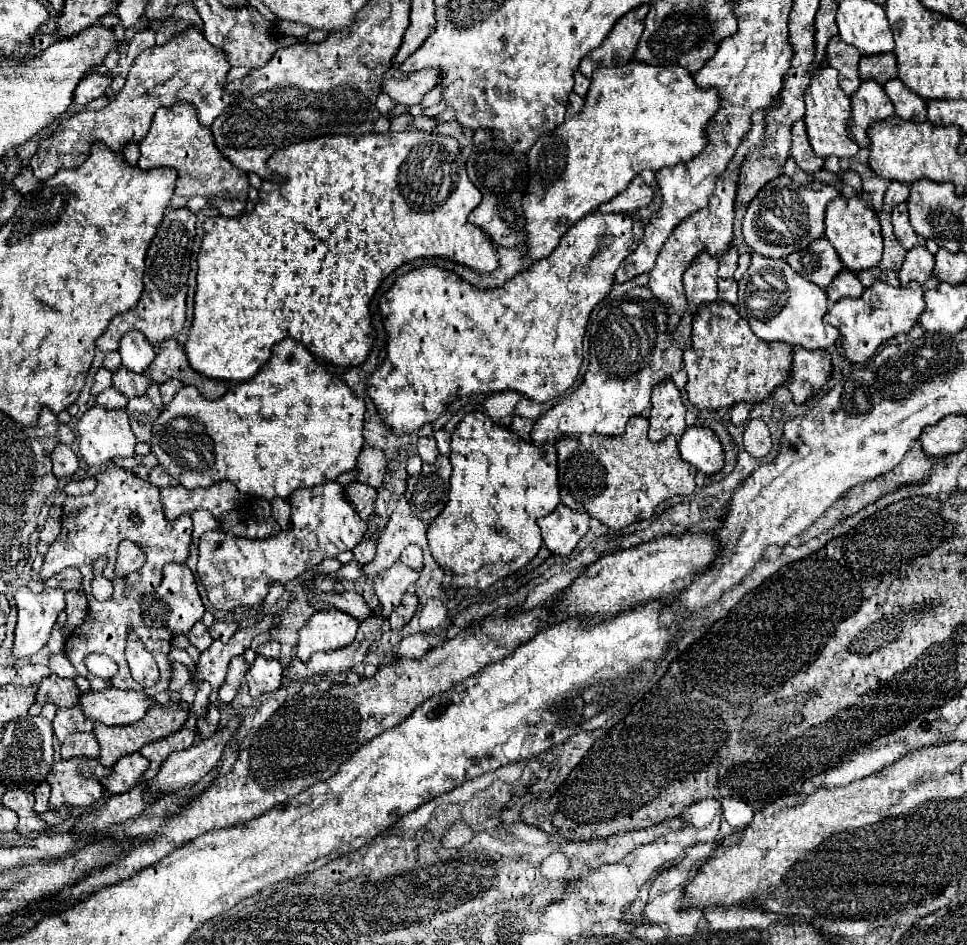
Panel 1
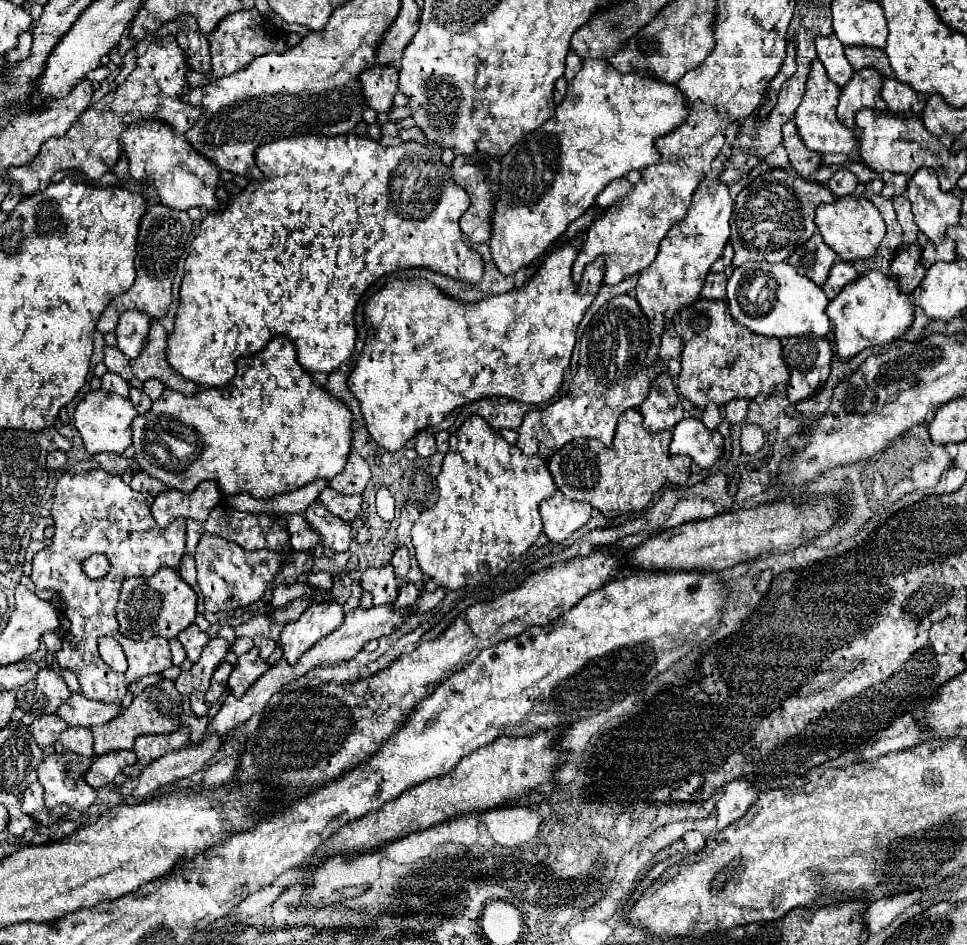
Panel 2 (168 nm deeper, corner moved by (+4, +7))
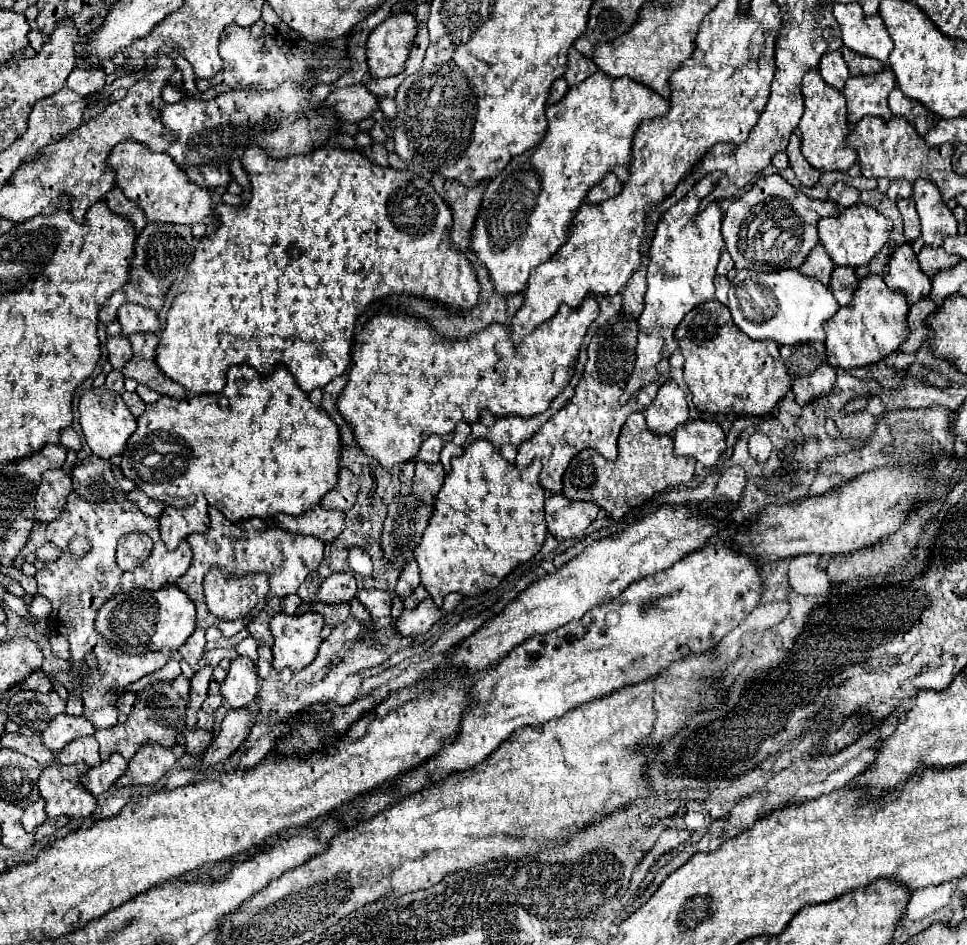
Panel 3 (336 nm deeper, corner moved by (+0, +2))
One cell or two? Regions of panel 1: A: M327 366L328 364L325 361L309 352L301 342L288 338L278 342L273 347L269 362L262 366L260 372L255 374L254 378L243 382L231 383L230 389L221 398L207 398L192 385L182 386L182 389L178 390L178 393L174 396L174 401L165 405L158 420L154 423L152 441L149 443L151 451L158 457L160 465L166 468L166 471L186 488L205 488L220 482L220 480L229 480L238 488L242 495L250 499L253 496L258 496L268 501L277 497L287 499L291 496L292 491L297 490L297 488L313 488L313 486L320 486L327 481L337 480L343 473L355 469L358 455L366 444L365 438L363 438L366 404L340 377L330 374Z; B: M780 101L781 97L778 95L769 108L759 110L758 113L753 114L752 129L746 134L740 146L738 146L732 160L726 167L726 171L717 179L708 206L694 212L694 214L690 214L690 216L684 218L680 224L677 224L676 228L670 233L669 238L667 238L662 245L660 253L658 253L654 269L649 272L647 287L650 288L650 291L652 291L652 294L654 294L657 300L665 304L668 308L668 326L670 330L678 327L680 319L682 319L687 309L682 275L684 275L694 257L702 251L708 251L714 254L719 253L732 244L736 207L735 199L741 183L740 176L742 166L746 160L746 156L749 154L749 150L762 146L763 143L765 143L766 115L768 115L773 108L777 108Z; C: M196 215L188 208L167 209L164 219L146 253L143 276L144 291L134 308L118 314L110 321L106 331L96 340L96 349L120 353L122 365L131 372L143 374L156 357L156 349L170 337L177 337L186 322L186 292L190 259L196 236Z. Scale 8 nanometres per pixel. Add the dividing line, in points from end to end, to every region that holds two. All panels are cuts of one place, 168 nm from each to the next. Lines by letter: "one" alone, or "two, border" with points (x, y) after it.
A: one
B: one
C: two, border (155, 349), (139, 331), (131, 330), (121, 338), (117, 351)

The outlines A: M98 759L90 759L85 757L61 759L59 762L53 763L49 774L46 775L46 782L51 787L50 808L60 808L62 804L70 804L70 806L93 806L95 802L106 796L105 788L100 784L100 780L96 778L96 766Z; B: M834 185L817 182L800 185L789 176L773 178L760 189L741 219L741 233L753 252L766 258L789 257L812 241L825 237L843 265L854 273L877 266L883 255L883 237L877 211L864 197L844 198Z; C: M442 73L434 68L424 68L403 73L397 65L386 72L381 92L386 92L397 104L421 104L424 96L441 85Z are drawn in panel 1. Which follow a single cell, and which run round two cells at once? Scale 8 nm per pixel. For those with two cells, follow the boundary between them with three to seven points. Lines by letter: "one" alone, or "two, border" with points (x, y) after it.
A: one
B: two, border (840, 194), (825, 208), (825, 236)
C: one

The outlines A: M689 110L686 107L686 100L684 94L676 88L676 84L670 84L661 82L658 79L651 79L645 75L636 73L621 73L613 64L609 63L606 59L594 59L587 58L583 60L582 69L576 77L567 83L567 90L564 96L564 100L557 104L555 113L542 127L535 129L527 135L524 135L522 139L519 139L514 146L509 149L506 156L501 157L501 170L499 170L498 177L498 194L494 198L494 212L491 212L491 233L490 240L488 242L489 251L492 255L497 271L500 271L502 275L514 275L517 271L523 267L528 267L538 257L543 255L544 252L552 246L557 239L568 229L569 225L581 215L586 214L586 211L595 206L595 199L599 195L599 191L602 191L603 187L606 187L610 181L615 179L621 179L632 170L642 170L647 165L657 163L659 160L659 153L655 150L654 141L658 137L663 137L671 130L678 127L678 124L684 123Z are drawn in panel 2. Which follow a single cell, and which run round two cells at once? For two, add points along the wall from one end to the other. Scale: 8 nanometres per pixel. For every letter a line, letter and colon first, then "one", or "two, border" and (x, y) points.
A: one

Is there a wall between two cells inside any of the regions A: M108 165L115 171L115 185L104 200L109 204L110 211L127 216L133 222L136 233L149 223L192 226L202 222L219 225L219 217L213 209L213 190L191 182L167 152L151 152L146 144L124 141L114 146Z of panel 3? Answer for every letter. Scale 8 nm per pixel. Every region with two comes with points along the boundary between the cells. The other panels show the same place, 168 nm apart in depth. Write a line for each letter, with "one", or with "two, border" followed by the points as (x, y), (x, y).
A: two, border (115, 185), (137, 203), (149, 222)

